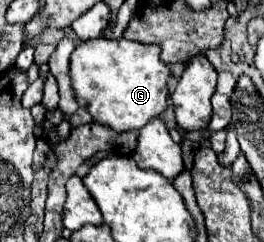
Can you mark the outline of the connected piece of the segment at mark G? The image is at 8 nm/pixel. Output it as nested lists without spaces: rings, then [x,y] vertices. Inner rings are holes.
[[[98,38],[98,40],[80,42],[72,54],[70,76],[78,104],[90,112],[96,124],[110,126],[116,132],[140,130],[152,118],[160,116],[168,108],[168,94],[170,94],[168,80],[172,76],[172,70],[168,64],[162,64],[158,44],[142,44],[126,38],[116,38],[116,40]]]

